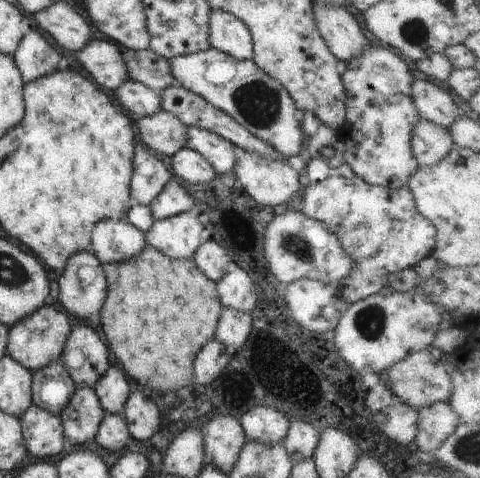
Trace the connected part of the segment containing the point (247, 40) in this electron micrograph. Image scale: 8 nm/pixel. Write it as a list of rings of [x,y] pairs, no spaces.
[[[211,8],[208,32],[212,48],[239,61],[254,60],[254,44],[250,31],[232,13]]]

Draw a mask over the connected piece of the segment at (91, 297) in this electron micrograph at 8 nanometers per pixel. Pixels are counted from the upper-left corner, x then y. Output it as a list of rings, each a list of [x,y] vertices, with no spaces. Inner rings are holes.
[[[74,254],[57,279],[58,296],[66,312],[80,320],[100,312],[106,298],[106,278],[95,255]]]

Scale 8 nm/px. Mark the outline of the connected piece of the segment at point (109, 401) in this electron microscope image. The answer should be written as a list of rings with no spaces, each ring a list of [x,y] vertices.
[[[110,368],[108,372],[105,372],[104,376],[96,383],[94,392],[106,414],[123,416],[130,394],[130,384],[120,370]]]

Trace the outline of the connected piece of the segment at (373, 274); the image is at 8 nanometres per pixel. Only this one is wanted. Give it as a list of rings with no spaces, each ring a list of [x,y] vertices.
[[[355,174],[350,178],[329,176],[301,189],[299,211],[321,222],[336,236],[352,263],[353,269],[348,276],[333,286],[348,306],[388,286],[384,283],[386,276],[414,269],[421,260],[433,254],[436,229],[418,212],[408,186],[390,189],[371,185]]]

